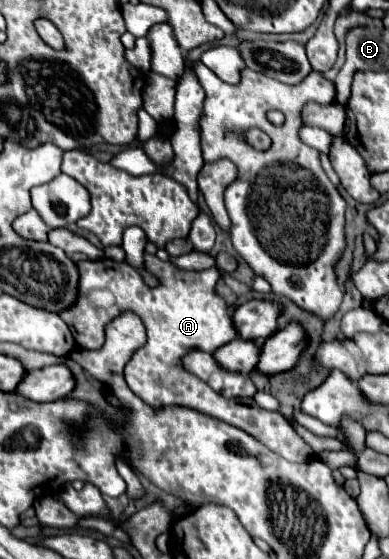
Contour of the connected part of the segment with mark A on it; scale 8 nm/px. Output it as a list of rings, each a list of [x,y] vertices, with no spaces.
[[[143,254],[145,270],[153,274],[159,284],[149,286],[143,282],[139,270],[131,264],[115,262],[109,258],[101,260],[79,260],[79,298],[75,306],[63,310],[59,316],[67,322],[73,338],[87,350],[97,350],[105,342],[105,324],[115,320],[123,312],[135,312],[147,326],[147,344],[139,348],[131,362],[125,366],[125,380],[129,388],[143,398],[149,406],[193,406],[209,416],[215,416],[231,426],[237,426],[265,444],[269,450],[281,454],[289,462],[307,462],[313,456],[311,446],[293,430],[293,426],[279,414],[257,406],[251,398],[225,400],[213,392],[203,380],[183,368],[183,356],[191,350],[213,353],[223,344],[237,336],[231,314],[227,312],[225,300],[217,294],[219,270],[209,268],[201,272],[187,272],[177,268],[173,262],[161,261],[155,254]]]

